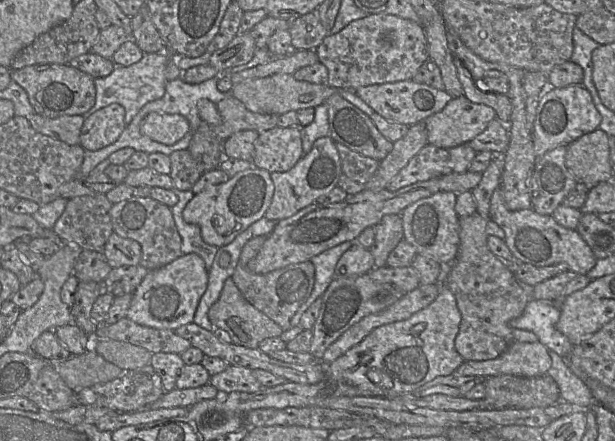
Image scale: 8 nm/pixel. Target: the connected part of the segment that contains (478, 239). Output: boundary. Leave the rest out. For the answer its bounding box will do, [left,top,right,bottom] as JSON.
[446,213,529,361]

